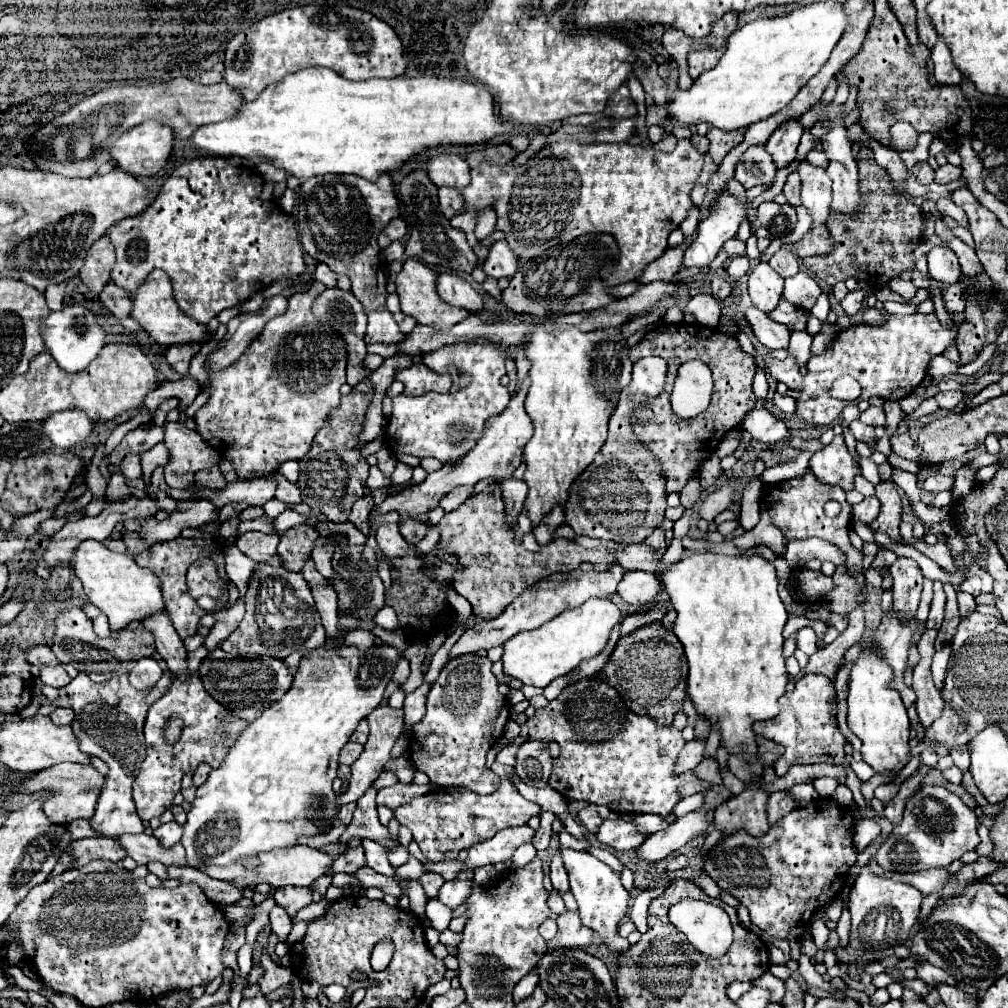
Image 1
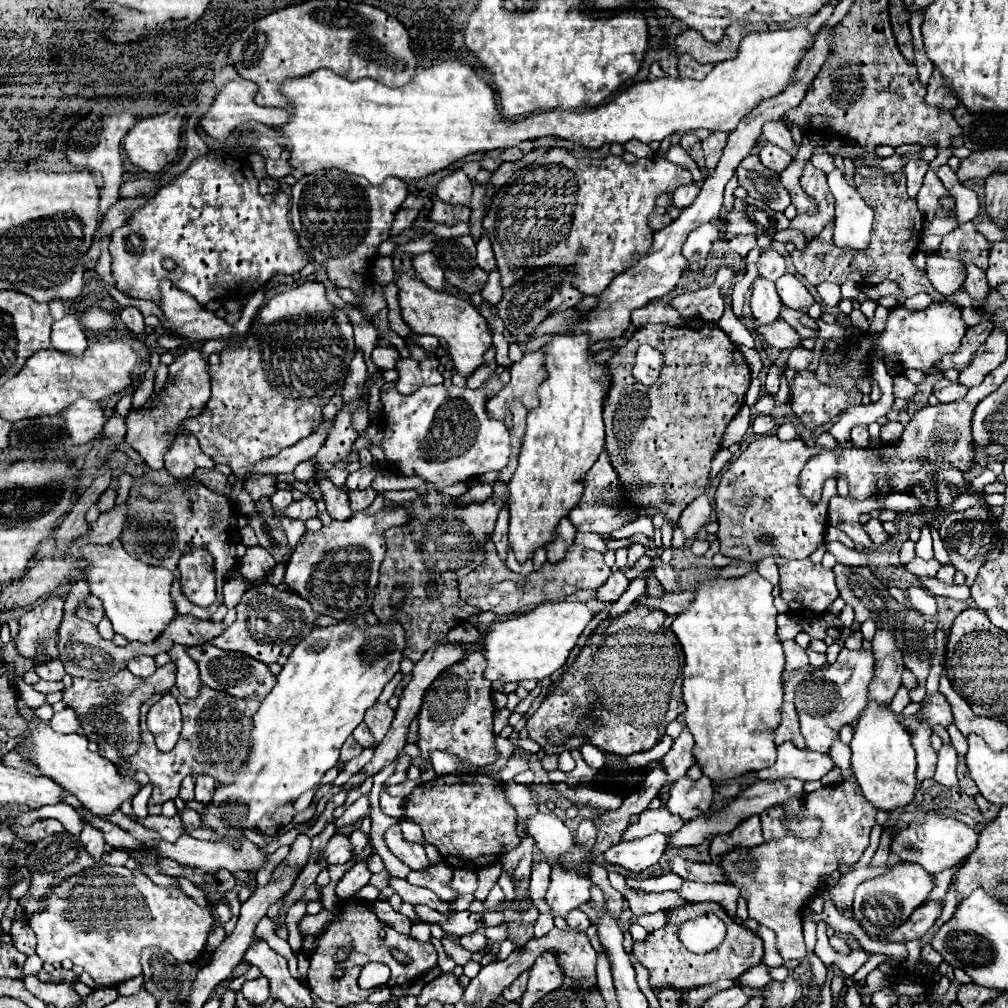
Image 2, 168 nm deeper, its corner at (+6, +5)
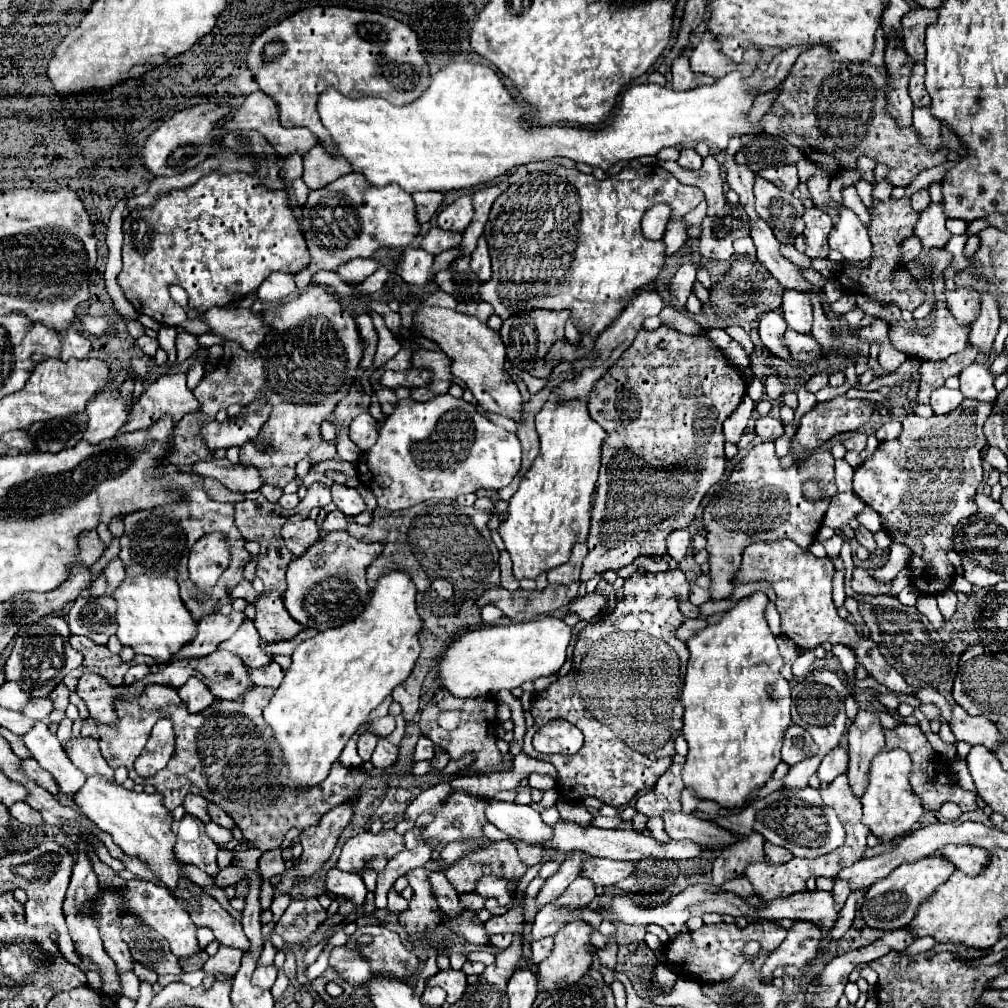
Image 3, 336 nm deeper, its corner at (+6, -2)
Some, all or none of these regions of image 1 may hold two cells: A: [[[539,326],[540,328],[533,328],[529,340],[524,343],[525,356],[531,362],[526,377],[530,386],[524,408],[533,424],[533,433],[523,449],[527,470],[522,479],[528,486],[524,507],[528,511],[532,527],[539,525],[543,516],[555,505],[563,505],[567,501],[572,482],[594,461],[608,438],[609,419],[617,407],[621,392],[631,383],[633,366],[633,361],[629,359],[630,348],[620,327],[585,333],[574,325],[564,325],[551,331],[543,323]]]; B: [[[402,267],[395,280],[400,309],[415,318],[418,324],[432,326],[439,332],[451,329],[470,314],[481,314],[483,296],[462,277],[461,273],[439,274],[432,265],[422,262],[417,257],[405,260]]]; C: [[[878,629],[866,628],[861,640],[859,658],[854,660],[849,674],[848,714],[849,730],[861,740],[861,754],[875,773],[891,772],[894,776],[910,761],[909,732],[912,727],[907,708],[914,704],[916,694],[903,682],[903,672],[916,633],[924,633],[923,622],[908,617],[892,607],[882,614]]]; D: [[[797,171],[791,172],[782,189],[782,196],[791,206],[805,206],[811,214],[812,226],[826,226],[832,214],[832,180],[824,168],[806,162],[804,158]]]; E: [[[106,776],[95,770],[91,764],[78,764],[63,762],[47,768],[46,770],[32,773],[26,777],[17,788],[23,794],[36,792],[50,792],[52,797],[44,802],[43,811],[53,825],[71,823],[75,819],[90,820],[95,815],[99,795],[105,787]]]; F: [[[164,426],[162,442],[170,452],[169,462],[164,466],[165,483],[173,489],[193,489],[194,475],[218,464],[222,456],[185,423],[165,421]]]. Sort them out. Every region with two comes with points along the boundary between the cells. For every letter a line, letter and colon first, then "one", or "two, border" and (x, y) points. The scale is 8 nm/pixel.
A: one
B: two, border (439, 274), (436, 278), (436, 292), (451, 305), (463, 307), (470, 313)
C: two, border (876, 629), (874, 641), (892, 667), (890, 684), (899, 692), (906, 709)
D: two, border (798, 170), (801, 183), (799, 191), (800, 205)
E: one
F: one

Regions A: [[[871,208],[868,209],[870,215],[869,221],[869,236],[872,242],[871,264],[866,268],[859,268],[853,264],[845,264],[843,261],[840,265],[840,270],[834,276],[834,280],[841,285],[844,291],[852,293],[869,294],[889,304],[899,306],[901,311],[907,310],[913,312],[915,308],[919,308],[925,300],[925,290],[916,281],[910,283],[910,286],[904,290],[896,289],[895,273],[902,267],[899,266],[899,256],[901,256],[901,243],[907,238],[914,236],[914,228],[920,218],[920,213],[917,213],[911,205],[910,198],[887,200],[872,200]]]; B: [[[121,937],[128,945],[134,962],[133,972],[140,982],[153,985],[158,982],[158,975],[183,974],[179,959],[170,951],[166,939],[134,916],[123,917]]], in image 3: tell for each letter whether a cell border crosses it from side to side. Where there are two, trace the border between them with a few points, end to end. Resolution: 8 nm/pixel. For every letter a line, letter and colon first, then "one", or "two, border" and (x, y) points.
A: one
B: two, border (134, 962), (138, 962), (158, 974)

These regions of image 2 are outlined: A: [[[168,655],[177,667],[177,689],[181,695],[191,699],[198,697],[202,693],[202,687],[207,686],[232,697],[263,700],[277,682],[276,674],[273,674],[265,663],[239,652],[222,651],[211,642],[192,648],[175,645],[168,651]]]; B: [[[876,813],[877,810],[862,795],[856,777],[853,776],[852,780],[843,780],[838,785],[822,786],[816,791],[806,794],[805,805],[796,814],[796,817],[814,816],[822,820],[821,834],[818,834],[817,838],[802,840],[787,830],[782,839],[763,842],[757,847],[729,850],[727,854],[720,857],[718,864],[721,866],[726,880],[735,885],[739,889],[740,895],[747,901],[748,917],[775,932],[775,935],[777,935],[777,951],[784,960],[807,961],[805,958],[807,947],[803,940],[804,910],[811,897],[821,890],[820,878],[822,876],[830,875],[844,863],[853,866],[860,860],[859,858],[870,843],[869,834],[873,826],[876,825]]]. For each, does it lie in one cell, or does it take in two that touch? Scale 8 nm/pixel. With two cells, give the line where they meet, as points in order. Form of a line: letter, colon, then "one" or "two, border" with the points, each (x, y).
A: two, border (186, 648), (185, 651), (196, 664), (200, 679), (204, 685)
B: one

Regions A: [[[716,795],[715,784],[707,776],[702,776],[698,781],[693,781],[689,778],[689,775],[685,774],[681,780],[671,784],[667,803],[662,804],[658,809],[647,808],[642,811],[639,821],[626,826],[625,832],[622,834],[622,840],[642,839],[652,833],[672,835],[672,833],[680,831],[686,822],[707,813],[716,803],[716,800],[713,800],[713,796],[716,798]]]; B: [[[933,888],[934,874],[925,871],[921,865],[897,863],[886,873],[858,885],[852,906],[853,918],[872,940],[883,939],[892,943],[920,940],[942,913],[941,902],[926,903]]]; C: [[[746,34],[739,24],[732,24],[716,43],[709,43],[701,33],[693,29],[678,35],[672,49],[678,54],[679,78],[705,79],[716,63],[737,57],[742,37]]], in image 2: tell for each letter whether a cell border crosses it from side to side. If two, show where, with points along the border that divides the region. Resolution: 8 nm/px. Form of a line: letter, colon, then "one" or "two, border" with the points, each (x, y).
A: two, border (666, 804), (665, 806), (670, 812), (677, 814), (685, 822)
B: two, border (926, 903), (919, 906), (903, 924), (900, 924), (882, 938)
C: two, border (678, 55), (688, 53), (698, 62), (714, 65)

